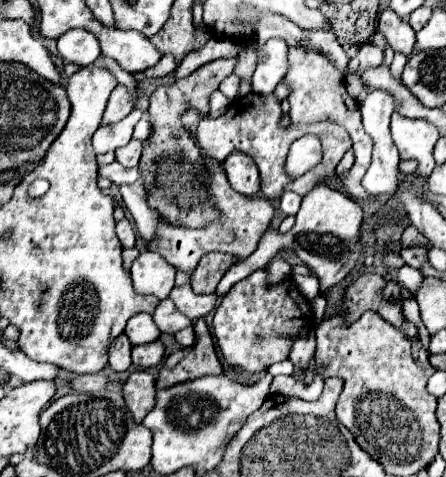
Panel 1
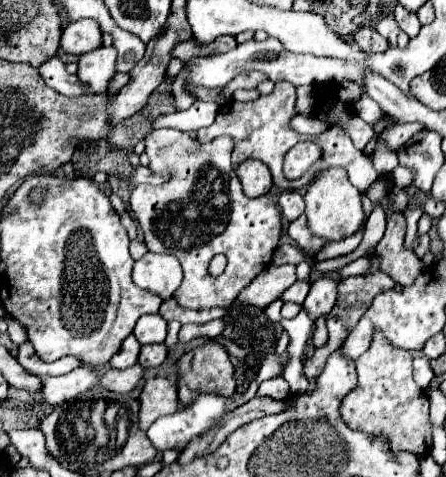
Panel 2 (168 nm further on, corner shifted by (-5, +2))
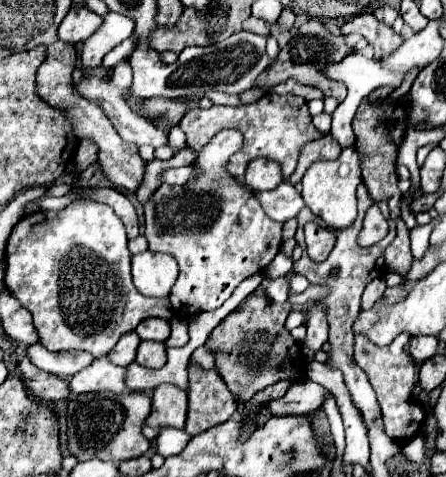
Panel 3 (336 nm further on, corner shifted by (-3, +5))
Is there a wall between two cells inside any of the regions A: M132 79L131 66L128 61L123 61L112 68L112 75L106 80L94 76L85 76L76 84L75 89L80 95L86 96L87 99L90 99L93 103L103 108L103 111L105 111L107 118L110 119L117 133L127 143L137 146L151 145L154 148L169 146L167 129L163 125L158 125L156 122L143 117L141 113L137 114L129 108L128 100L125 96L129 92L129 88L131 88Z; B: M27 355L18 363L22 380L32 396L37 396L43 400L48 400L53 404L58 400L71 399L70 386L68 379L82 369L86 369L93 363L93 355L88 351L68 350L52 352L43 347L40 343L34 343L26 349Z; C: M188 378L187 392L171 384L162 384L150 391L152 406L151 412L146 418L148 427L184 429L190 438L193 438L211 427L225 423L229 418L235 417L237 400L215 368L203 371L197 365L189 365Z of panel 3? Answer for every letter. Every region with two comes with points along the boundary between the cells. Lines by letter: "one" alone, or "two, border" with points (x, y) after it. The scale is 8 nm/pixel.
A: one
B: two, border (27, 355), (42, 370), (57, 374), (67, 380)
C: two, border (187, 392), (187, 413), (184, 428)

